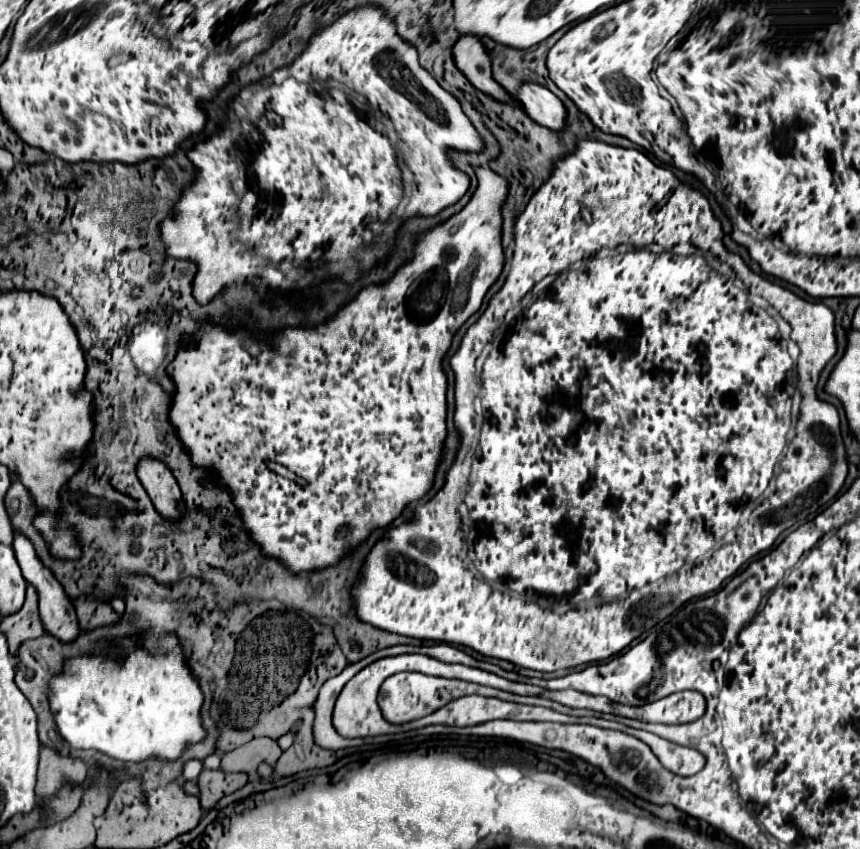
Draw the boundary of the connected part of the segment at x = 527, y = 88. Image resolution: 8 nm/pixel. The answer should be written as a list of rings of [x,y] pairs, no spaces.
[[[525,83],[517,93],[517,99],[523,103],[525,113],[543,127],[549,127],[551,131],[565,127],[565,105],[547,87]]]

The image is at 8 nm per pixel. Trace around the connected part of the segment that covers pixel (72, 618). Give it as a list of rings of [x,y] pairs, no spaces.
[[[15,533],[15,541],[13,541],[13,549],[19,561],[19,567],[23,571],[23,577],[37,589],[39,593],[39,611],[41,611],[41,621],[43,627],[49,635],[57,635],[61,639],[61,643],[71,643],[77,639],[79,635],[79,623],[77,623],[77,615],[75,615],[75,607],[73,603],[67,599],[63,587],[59,585],[59,581],[53,577],[53,573],[49,569],[45,569],[41,565],[41,561],[35,555],[35,549],[31,545],[31,541],[19,533]]]

